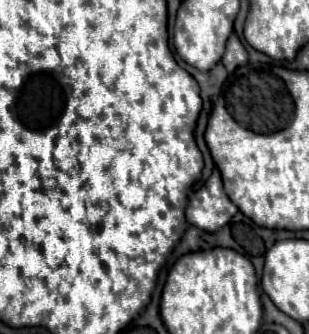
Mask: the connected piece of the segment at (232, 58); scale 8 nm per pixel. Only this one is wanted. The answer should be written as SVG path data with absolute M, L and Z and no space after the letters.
M233 33L227 41L227 49L225 49L225 55L223 55L223 65L229 73L233 73L239 65L245 65L245 63L247 63L247 51L241 45L239 37Z

